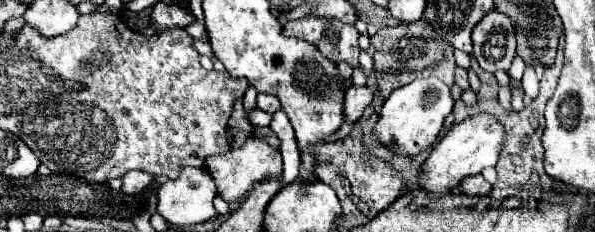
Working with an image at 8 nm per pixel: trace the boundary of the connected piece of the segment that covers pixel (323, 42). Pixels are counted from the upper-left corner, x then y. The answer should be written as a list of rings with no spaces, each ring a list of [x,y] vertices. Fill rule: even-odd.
[[[303,17],[285,23],[283,35],[313,43],[333,63],[345,61],[351,67],[359,65],[359,33],[353,25],[345,25],[337,19]]]

